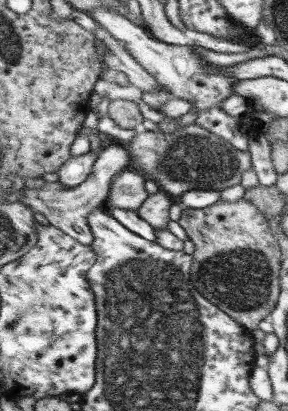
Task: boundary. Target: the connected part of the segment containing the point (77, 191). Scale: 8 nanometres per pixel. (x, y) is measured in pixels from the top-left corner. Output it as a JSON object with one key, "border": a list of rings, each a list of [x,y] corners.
{"border":[[[120,142],[112,143],[99,154],[98,159],[94,163],[93,171],[86,179],[86,182],[74,188],[66,188],[59,181],[46,182],[40,188],[23,187],[23,194],[18,201],[34,213],[43,214],[50,224],[62,229],[66,234],[81,241],[82,244],[92,246],[94,234],[92,234],[88,217],[95,210],[107,208],[106,203],[110,189],[112,189],[114,177],[126,171],[128,166],[130,166],[130,162],[132,162],[130,152]]]}

